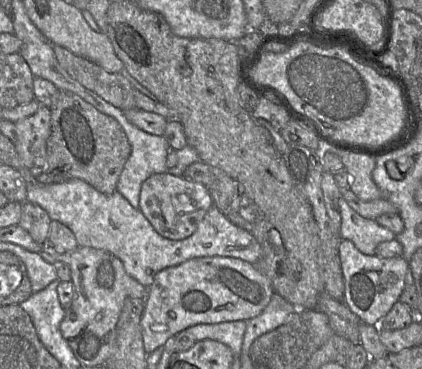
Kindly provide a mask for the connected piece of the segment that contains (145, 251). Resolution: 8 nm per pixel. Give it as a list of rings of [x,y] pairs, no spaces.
[[[23,167],[18,170],[26,180],[26,201],[38,204],[48,213],[51,220],[56,220],[66,225],[74,233],[80,247],[107,250],[120,259],[127,274],[148,288],[153,283],[154,277],[158,272],[168,267],[182,264],[193,258],[221,256],[241,259],[255,265],[262,255],[261,246],[254,236],[231,223],[214,204],[207,211],[192,235],[182,240],[171,240],[158,234],[142,212],[134,208],[117,191],[112,194],[104,194],[80,179],[72,179],[55,184],[43,184],[33,177],[26,168]]]

